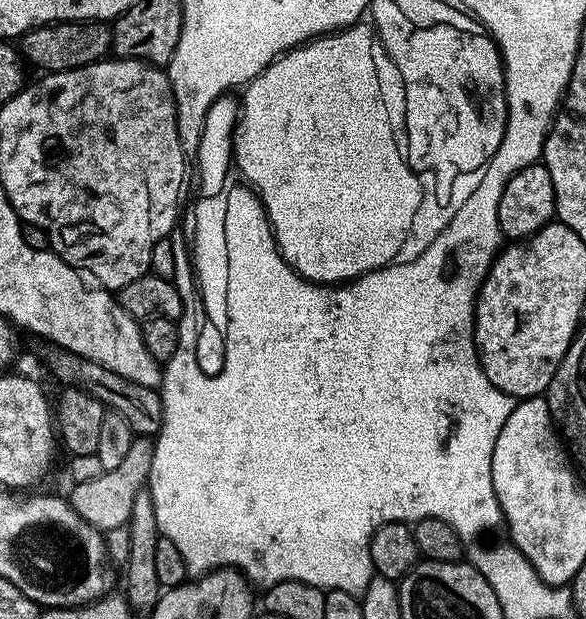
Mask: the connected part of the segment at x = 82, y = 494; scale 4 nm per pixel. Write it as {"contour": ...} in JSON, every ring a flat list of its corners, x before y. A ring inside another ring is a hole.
{"contour":[[137,435,132,441,126,458,115,470,103,470,99,476,89,481,73,483,70,503,77,516,92,528,107,534,115,528,127,525,130,518,130,509,134,506,134,497,145,489,150,474,150,466,154,462,155,443,149,437]]}

